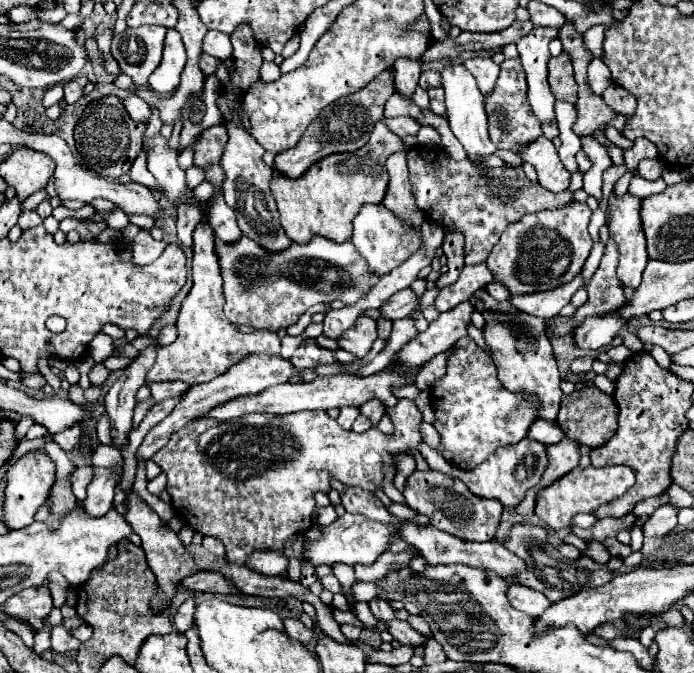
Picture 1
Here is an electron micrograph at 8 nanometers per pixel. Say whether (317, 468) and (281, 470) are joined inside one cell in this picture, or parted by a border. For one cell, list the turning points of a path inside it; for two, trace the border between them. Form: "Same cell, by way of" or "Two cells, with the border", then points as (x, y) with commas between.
Same cell, by way of (317, 466)

